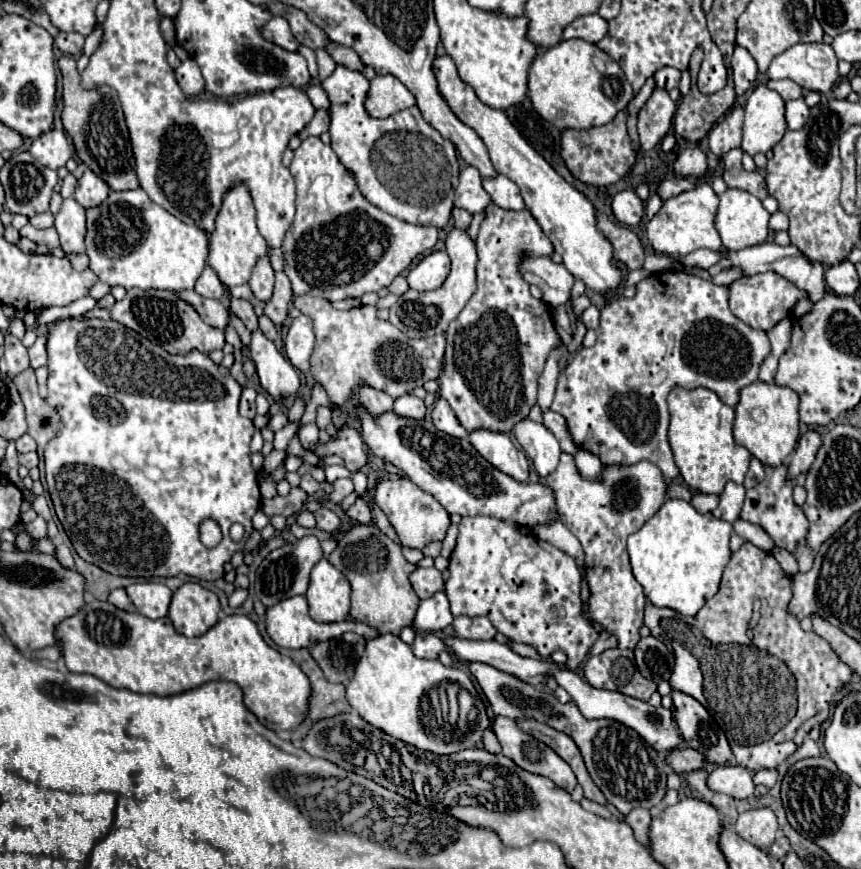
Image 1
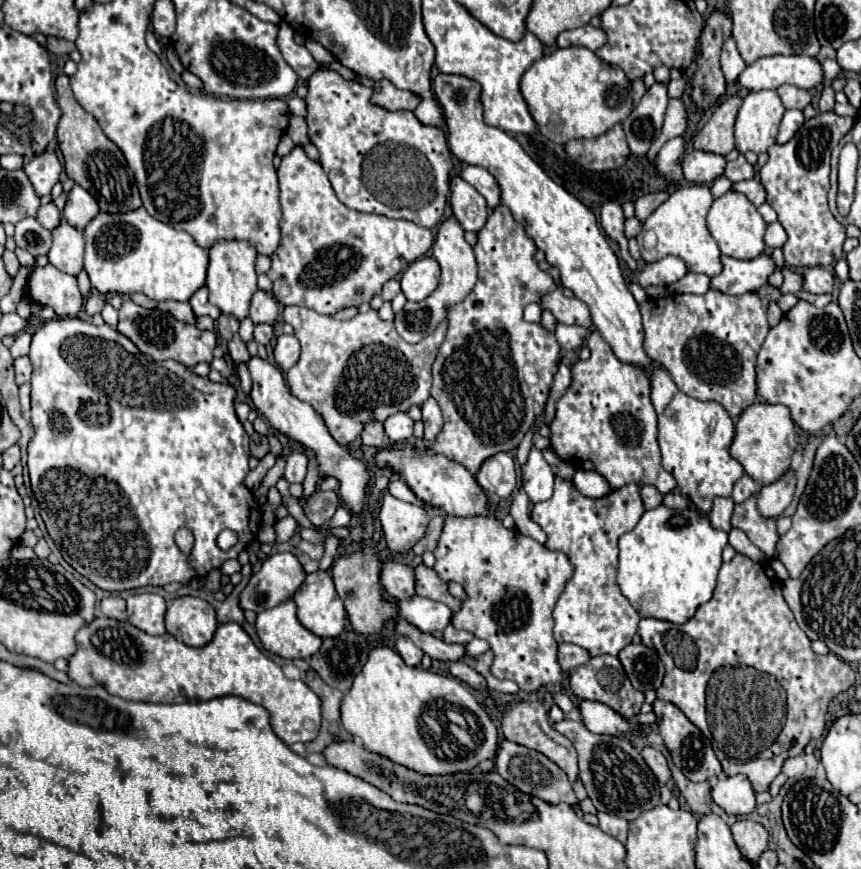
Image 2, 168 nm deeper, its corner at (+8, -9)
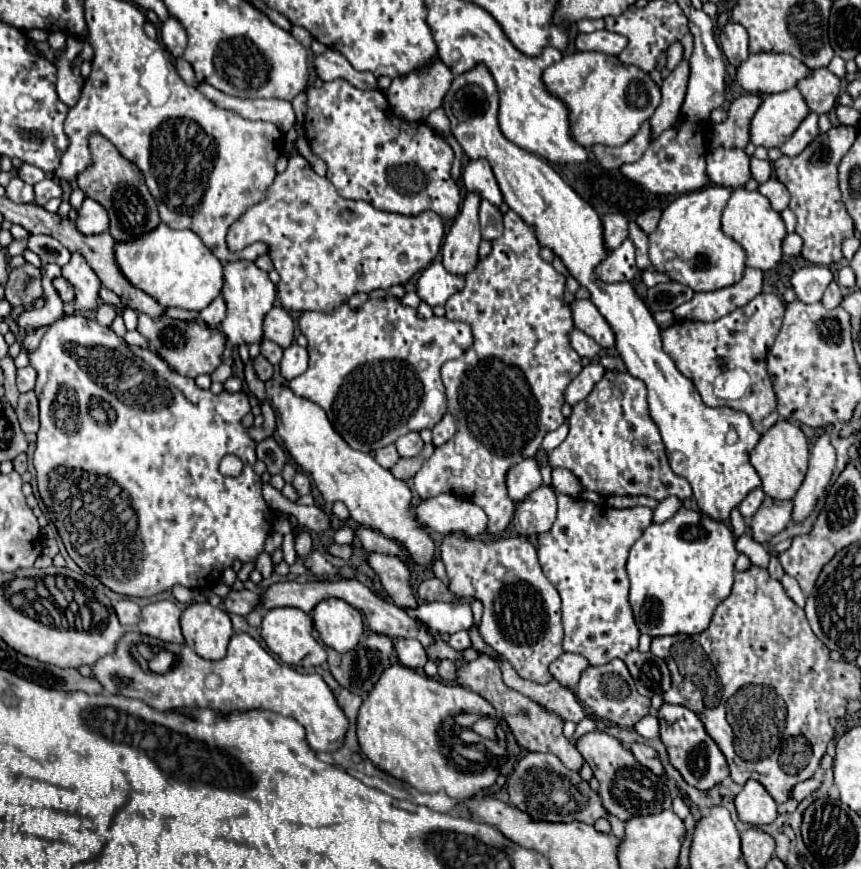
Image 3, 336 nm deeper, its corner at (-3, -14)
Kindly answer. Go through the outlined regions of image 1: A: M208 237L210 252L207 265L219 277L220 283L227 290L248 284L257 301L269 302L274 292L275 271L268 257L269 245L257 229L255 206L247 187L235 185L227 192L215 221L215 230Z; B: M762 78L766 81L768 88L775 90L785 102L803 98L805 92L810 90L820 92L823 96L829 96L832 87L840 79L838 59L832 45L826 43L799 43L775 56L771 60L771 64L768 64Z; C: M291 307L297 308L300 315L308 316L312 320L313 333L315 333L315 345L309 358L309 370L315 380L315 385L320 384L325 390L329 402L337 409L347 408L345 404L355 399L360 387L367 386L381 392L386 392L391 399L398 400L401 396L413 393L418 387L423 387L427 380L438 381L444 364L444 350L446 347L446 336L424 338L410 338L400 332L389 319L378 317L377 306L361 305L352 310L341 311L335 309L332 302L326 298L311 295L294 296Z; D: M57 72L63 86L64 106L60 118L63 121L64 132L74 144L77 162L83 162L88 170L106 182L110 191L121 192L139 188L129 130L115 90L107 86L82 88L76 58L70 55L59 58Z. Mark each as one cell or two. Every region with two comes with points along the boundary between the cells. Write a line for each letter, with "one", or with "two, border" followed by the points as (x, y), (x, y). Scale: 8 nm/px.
A: two, border (267, 255), (260, 258), (254, 264), (248, 283)
B: two, border (766, 81), (780, 78), (793, 79), (805, 91)
C: one
D: one

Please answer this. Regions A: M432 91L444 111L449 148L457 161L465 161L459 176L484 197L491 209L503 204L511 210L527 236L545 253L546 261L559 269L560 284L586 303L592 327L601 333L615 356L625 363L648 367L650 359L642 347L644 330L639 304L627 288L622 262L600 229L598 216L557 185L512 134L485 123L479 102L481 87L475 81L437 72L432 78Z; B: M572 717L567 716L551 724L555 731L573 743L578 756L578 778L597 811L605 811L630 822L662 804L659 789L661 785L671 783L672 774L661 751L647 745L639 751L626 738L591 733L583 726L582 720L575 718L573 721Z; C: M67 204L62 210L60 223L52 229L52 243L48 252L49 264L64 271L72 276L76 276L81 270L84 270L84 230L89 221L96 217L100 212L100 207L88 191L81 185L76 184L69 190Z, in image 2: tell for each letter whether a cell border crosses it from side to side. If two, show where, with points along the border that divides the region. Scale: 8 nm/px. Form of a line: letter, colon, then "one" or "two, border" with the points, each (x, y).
A: two, border (463, 165), (481, 165), (498, 184), (502, 203)
B: two, border (640, 751), (642, 759), (660, 785)
C: two, border (62, 216), (70, 224), (83, 232)

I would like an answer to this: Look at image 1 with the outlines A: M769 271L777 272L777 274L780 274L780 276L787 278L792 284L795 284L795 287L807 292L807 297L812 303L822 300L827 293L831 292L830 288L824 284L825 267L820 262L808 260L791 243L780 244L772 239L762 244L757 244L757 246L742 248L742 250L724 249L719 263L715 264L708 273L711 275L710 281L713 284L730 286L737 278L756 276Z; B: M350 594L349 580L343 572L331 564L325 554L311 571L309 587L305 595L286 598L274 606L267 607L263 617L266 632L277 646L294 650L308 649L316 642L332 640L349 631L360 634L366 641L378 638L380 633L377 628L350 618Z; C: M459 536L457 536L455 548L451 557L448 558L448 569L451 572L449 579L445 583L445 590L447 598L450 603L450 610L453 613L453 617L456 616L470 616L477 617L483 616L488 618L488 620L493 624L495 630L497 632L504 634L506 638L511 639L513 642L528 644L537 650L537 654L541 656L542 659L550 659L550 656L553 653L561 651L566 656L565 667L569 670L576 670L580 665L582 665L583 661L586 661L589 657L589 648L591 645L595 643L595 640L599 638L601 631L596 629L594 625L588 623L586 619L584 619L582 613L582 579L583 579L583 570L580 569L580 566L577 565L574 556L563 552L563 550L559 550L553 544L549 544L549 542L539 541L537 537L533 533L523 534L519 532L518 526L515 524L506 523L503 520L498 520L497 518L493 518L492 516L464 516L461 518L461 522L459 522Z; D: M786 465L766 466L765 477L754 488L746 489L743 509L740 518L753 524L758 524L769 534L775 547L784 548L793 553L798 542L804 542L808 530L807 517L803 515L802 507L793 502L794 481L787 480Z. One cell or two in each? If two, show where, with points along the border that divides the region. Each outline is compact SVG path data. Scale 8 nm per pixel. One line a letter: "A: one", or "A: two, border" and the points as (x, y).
A: two, border (711, 275), (730, 267), (736, 267), (743, 276)
B: two, border (303, 595), (306, 597), (308, 614), (316, 621), (336, 622), (349, 618)
C: one
D: one

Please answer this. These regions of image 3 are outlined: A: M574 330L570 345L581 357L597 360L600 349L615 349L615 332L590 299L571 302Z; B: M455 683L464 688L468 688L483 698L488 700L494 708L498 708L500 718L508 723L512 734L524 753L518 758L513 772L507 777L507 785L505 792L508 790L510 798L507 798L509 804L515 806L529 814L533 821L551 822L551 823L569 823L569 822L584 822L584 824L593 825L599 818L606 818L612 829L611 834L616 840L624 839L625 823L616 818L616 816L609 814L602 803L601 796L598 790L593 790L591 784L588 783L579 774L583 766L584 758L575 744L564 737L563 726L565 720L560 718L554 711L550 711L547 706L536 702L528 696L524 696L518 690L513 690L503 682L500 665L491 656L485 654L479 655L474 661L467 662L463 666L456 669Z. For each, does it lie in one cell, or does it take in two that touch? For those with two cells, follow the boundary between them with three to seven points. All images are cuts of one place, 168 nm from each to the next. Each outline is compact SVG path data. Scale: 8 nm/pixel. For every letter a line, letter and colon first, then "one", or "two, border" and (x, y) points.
A: two, border (575, 327), (587, 333), (601, 347)
B: two, border (524, 752), (551, 753), (569, 769), (578, 772)

